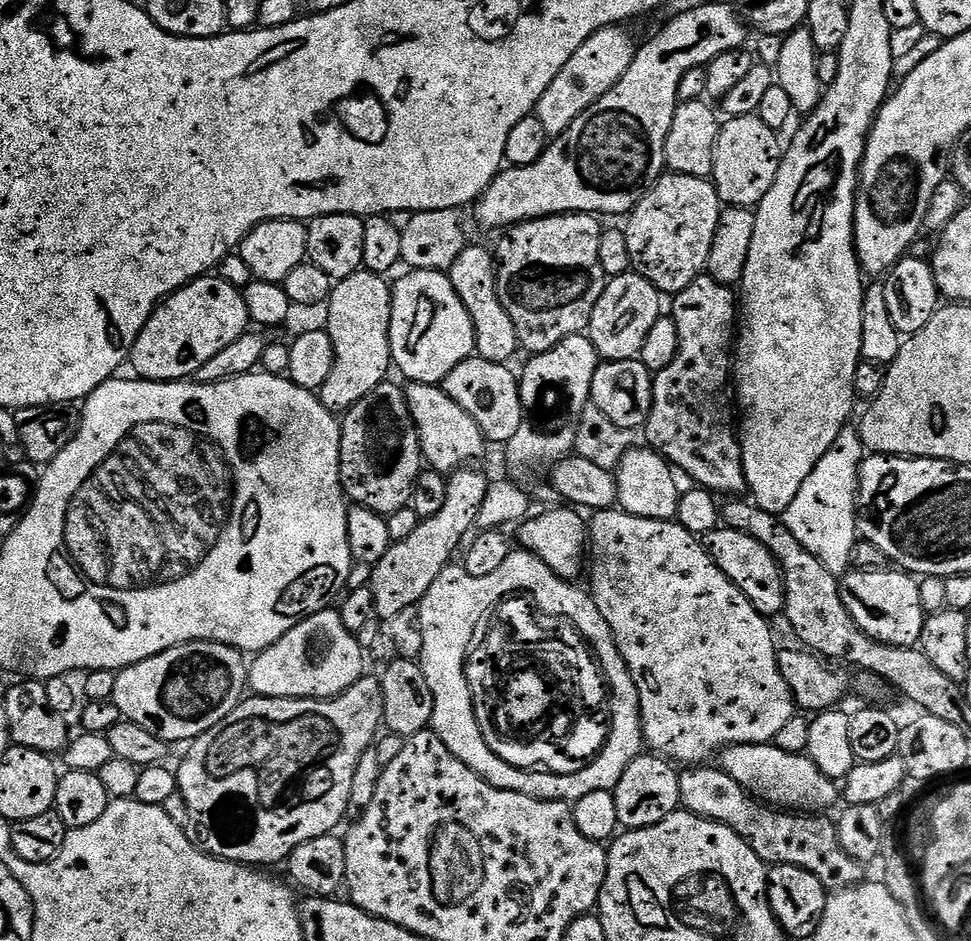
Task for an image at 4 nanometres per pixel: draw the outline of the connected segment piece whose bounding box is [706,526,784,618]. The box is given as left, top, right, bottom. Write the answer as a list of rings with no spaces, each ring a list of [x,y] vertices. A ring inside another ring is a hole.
[[[721,526],[708,533],[706,547],[722,574],[726,574],[726,578],[730,578],[730,582],[734,582],[734,586],[738,586],[738,590],[742,590],[746,598],[750,598],[754,610],[758,610],[766,618],[779,617],[783,613],[784,575],[780,572],[780,563],[772,557],[770,550],[766,550],[766,546],[762,546],[762,542],[750,538],[750,534]]]

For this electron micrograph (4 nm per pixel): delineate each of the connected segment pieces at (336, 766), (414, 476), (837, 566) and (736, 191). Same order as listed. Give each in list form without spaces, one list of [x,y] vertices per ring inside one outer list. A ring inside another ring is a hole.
[[[365,674],[361,676],[360,680],[354,686],[350,686],[342,693],[341,696],[333,696],[331,700],[309,700],[307,698],[297,698],[294,696],[258,696],[255,694],[249,695],[247,698],[240,701],[239,706],[224,719],[221,728],[211,728],[206,730],[197,740],[191,741],[187,745],[188,753],[184,756],[184,761],[181,762],[180,768],[176,772],[176,783],[178,791],[182,794],[182,798],[186,798],[186,806],[190,810],[190,818],[192,823],[190,825],[190,835],[197,848],[202,852],[207,852],[210,856],[215,856],[217,860],[230,860],[234,864],[241,866],[264,866],[260,864],[276,864],[287,861],[288,856],[295,848],[302,846],[302,842],[310,842],[310,838],[322,838],[323,836],[335,833],[336,827],[340,824],[340,819],[343,816],[349,815],[348,803],[350,802],[350,786],[354,783],[354,770],[358,770],[358,758],[362,758],[362,754],[366,754],[368,748],[373,747],[378,739],[378,733],[381,731],[384,723],[384,699],[382,698],[382,686],[379,679],[374,675]]]
[[[392,383],[380,384],[370,394],[366,394],[362,402],[343,413],[340,426],[340,481],[345,497],[353,505],[374,510],[385,518],[411,505],[414,486],[426,468],[424,452],[420,448],[420,435],[410,414],[407,391]]]
[[[846,426],[834,438],[830,450],[822,454],[818,466],[810,470],[810,478],[802,482],[802,490],[798,490],[794,502],[782,513],[782,519],[790,534],[802,542],[802,546],[830,574],[837,578],[849,571],[851,550],[858,541],[856,526],[856,498],[860,491],[860,465],[866,459],[864,443],[860,441],[859,431],[855,427]]]
[[[734,116],[725,119],[720,125],[720,133],[716,139],[716,149],[714,150],[714,166],[710,177],[716,185],[716,193],[721,205],[729,208],[751,208],[755,209],[757,204],[770,194],[770,186],[774,186],[774,178],[778,178],[778,170],[782,159],[782,144],[777,129],[766,126],[759,116]]]

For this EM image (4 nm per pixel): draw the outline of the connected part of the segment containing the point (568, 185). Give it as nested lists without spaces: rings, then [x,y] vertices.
[[[704,4],[701,8],[688,8],[681,16],[676,16],[657,36],[649,38],[645,44],[641,43],[636,50],[636,57],[630,62],[630,66],[626,70],[626,74],[622,74],[620,81],[612,87],[606,94],[602,94],[602,98],[598,98],[598,102],[594,102],[594,106],[590,106],[582,114],[578,114],[578,118],[574,118],[574,122],[570,122],[570,126],[560,136],[555,137],[549,143],[547,150],[542,154],[542,158],[538,158],[538,162],[534,162],[525,168],[505,167],[497,176],[492,179],[490,186],[480,195],[479,200],[475,201],[476,220],[484,228],[500,228],[499,230],[507,230],[514,224],[523,224],[526,216],[524,211],[528,211],[533,217],[542,216],[558,216],[565,212],[587,212],[589,214],[599,214],[604,216],[620,216],[631,213],[638,201],[648,191],[650,185],[659,180],[665,171],[664,163],[664,143],[666,142],[666,134],[670,134],[670,122],[674,122],[674,114],[676,106],[680,100],[678,94],[678,86],[682,82],[682,78],[690,70],[695,68],[704,68],[714,58],[718,58],[718,54],[726,54],[726,50],[734,50],[735,48],[744,48],[746,42],[744,39],[750,35],[749,29],[743,20],[740,19],[737,9],[732,8],[728,4]]]

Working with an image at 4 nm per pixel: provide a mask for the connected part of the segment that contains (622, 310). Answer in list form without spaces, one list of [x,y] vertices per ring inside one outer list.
[[[634,270],[613,276],[605,283],[604,293],[602,298],[598,298],[598,306],[594,306],[587,330],[592,345],[605,361],[635,360],[639,357],[642,342],[646,342],[646,334],[650,334],[654,322],[661,318],[660,300],[660,291]]]

